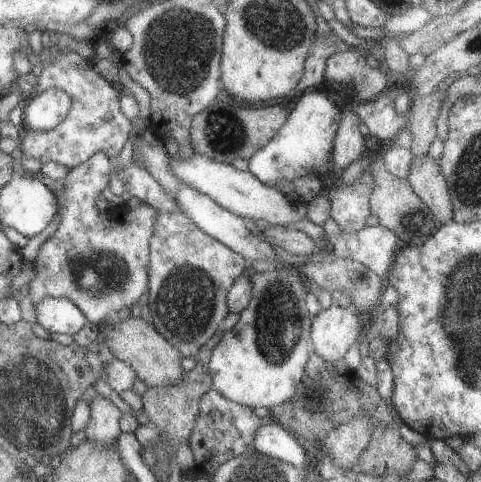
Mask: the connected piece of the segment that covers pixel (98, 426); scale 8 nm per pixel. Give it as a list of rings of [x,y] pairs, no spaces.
[[[99,393],[89,405],[91,417],[84,429],[87,440],[103,447],[114,447],[122,434],[119,425],[121,412],[112,401]]]

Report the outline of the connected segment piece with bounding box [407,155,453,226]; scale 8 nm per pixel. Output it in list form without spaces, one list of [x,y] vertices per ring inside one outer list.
[[[428,155],[413,158],[407,179],[437,226],[452,220],[453,204],[438,160],[435,161]]]

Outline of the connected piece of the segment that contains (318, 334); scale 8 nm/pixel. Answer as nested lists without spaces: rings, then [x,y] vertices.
[[[332,305],[328,310],[322,309],[311,322],[310,338],[312,352],[323,358],[330,364],[337,363],[344,358],[348,349],[357,342],[361,334],[361,318],[356,315],[356,311],[351,308],[341,308],[338,305]]]

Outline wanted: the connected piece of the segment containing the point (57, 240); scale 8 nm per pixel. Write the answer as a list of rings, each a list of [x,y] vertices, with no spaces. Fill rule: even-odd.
[[[128,145],[113,159],[109,159],[104,151],[100,151],[85,163],[71,168],[69,174],[63,178],[64,190],[60,192],[60,196],[55,194],[59,206],[59,228],[51,238],[40,242],[40,251],[32,262],[35,276],[28,285],[29,297],[34,307],[46,297],[64,297],[74,301],[90,323],[100,325],[105,318],[115,316],[122,308],[134,306],[140,296],[149,290],[149,240],[154,232],[155,210],[146,203],[141,203],[135,211],[125,207],[100,211],[96,207],[96,198],[110,180],[111,173],[132,162],[133,150]]]

